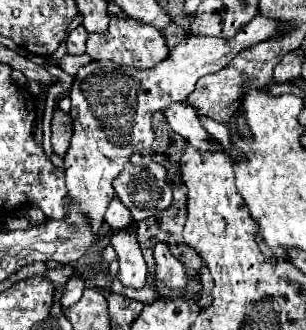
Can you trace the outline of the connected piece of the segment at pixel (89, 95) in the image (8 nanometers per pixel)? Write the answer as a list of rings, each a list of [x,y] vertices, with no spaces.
[[[255,16],[231,40],[191,36],[187,42],[177,44],[169,52],[167,60],[149,70],[117,66],[109,60],[89,62],[87,66],[79,68],[71,86],[69,114],[73,120],[73,138],[63,158],[65,180],[71,198],[71,208],[67,212],[69,222],[79,224],[79,216],[85,214],[93,230],[97,230],[115,194],[111,182],[115,180],[115,176],[119,176],[119,172],[131,160],[133,154],[149,150],[155,140],[151,116],[173,102],[183,102],[193,92],[201,76],[221,70],[241,50],[251,48],[253,44],[267,40],[271,36],[277,36],[281,30],[283,28],[279,26],[279,22],[269,20],[265,16]]]

